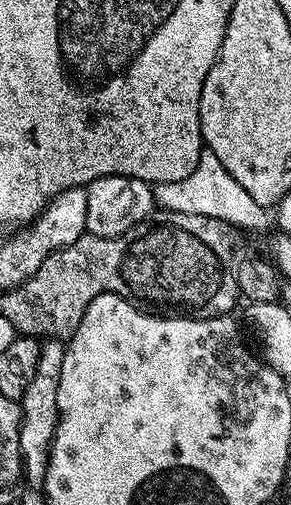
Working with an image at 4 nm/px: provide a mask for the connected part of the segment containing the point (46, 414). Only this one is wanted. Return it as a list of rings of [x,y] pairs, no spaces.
[[[45,339],[40,344],[37,366],[32,377],[24,388],[24,395],[20,397],[20,459],[22,472],[28,480],[36,486],[43,485],[46,466],[48,465],[48,447],[52,445],[52,438],[56,433],[56,424],[60,420],[58,414],[58,374],[64,357],[65,341]]]

